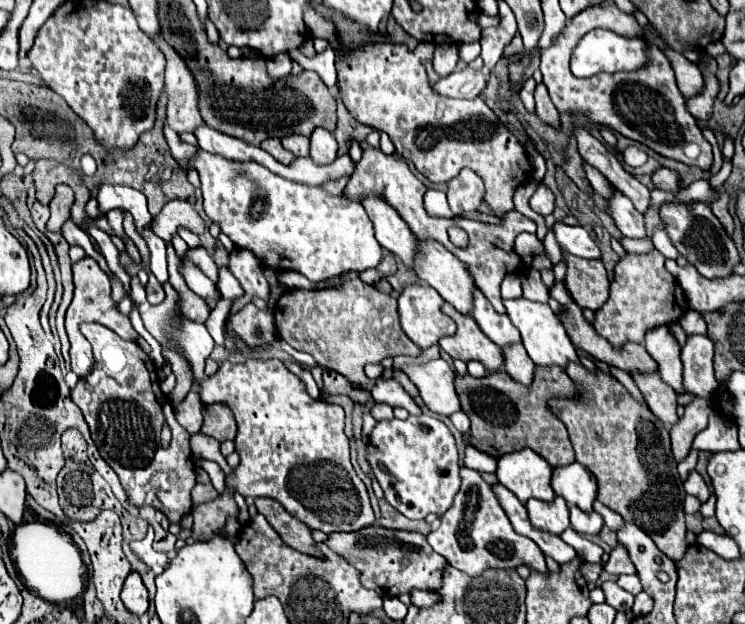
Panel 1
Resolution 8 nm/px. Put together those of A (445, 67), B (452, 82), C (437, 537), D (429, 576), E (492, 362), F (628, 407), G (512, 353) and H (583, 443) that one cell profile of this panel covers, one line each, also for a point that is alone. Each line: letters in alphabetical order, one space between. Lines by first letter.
A
B
C
D
E
F H
G

